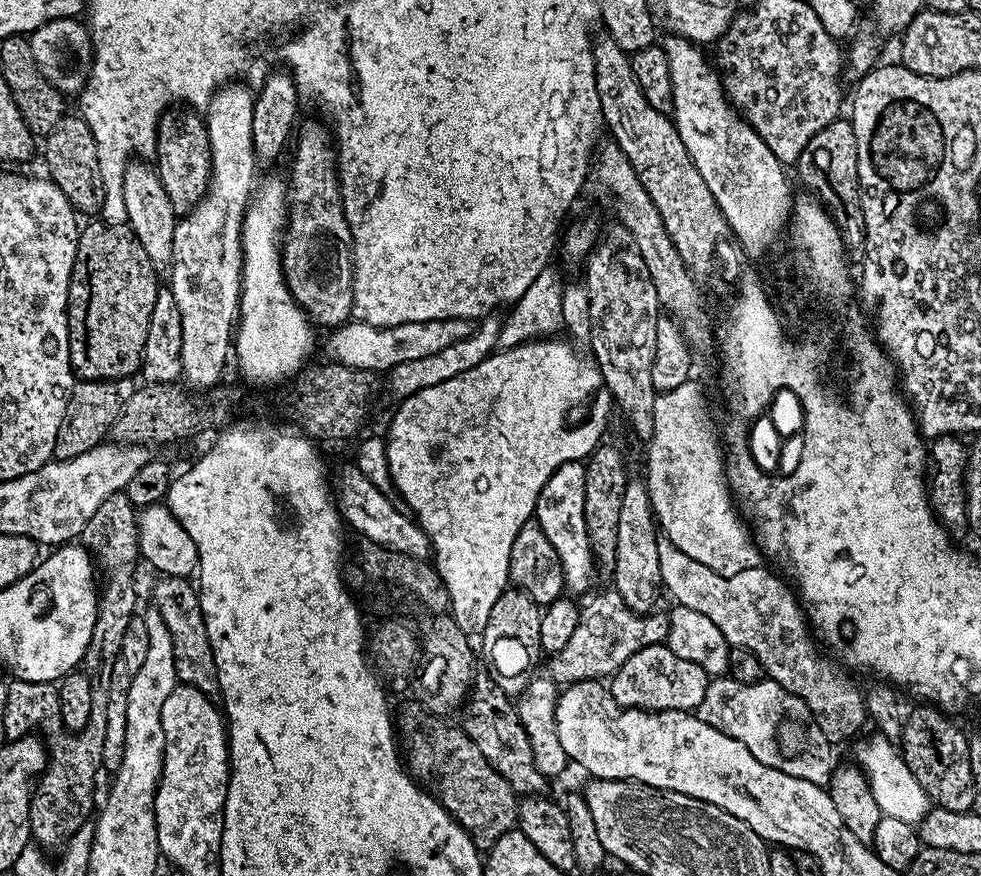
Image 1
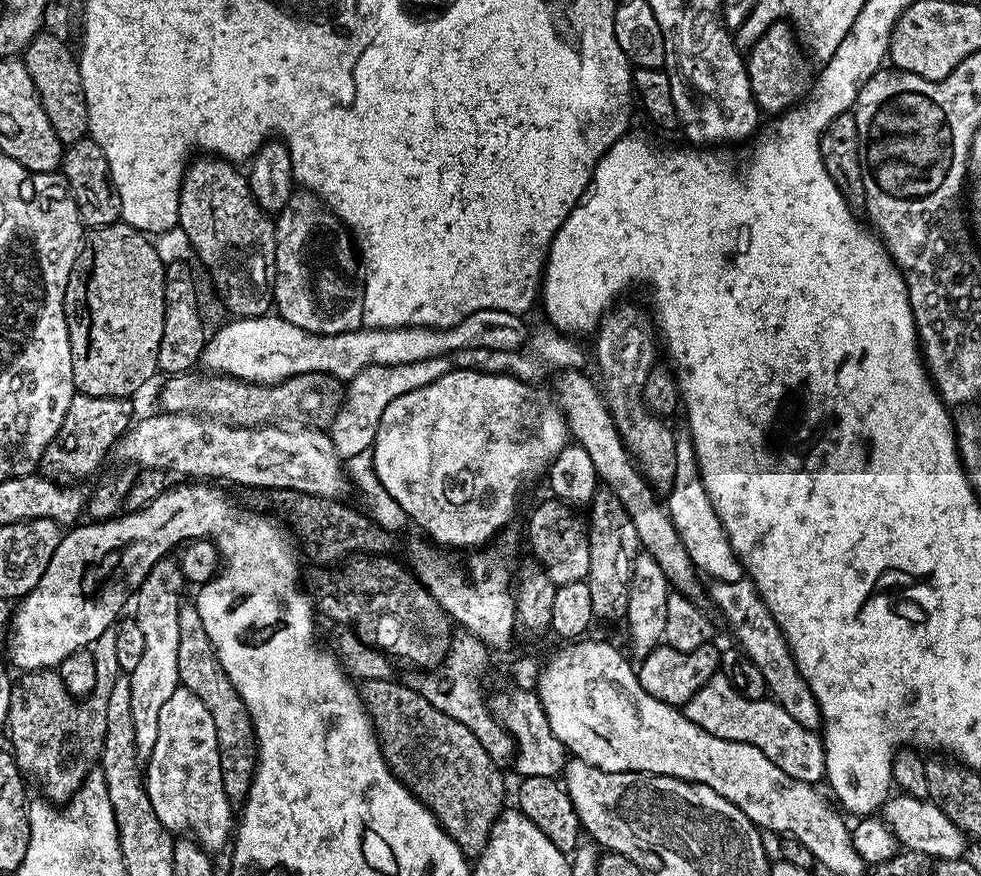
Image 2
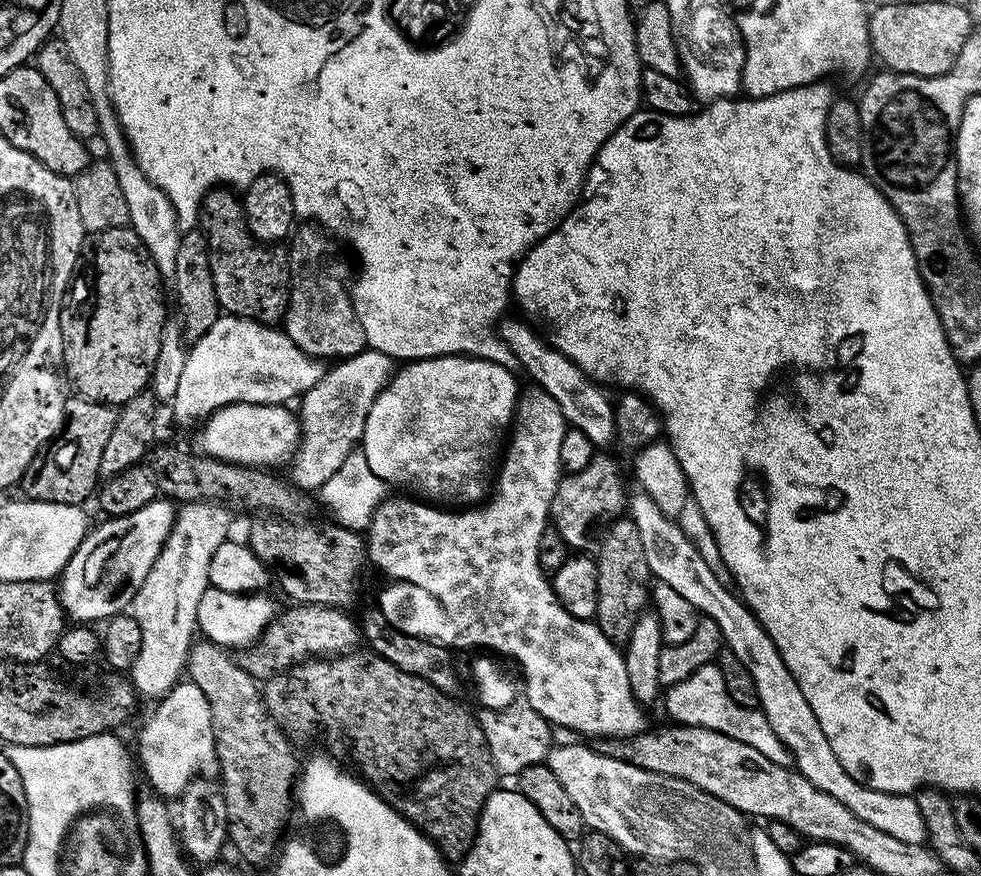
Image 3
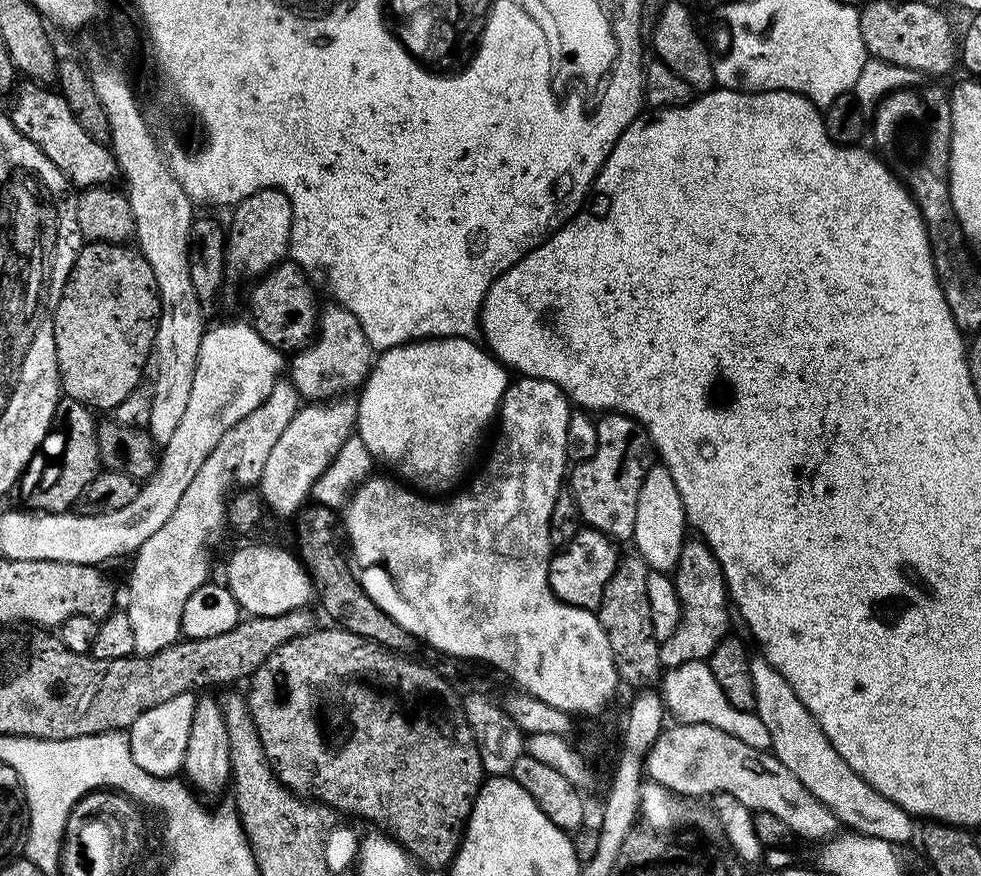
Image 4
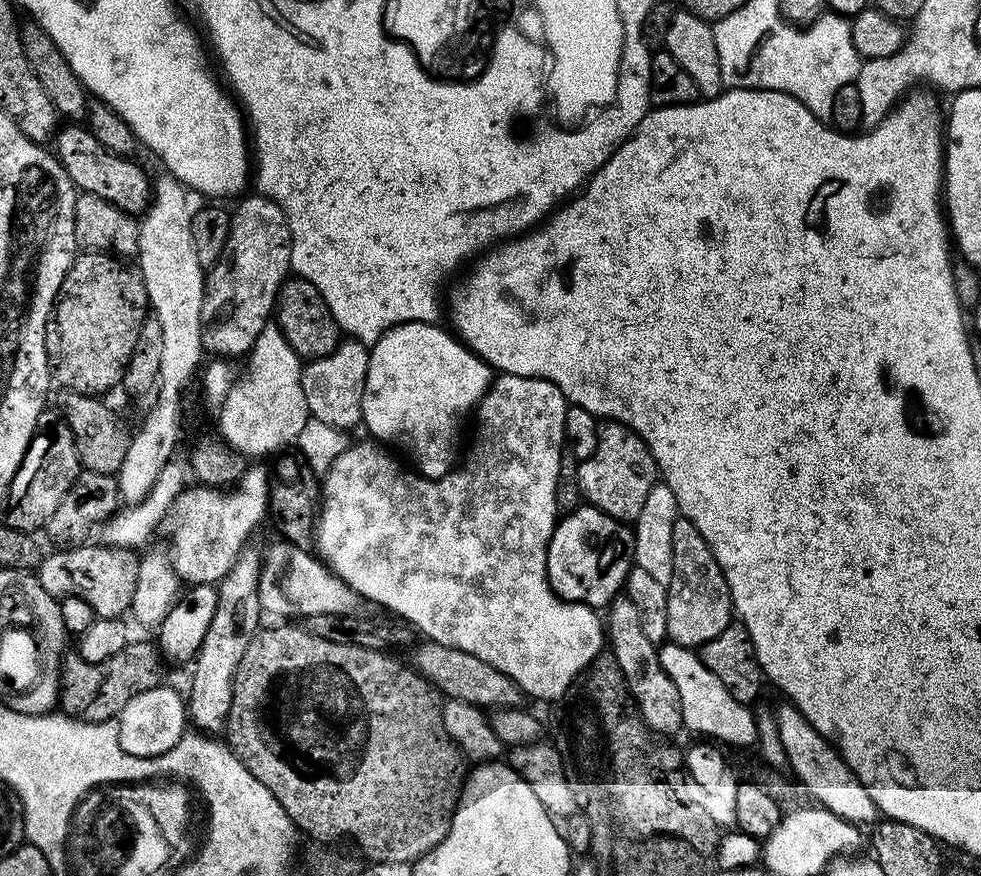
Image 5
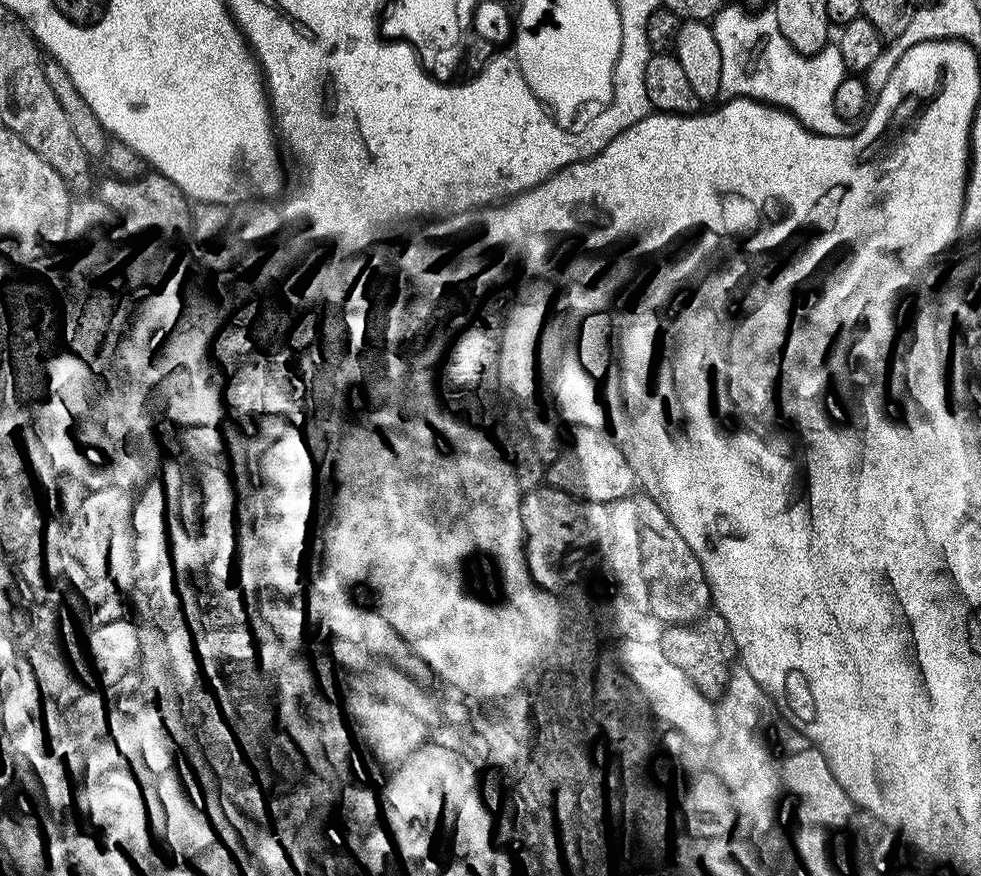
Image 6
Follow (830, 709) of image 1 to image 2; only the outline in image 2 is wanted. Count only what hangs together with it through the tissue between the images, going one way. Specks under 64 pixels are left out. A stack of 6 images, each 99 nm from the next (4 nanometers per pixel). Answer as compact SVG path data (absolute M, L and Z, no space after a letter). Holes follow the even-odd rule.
M747 578L738 582L714 580L710 584L710 596L715 606L734 632L737 645L755 662L762 676L766 678L771 697L800 726L817 731L823 723L817 700L810 693L809 684L802 678L802 674L798 673L797 664L789 652L784 632L775 622L769 608L762 602L752 581Z

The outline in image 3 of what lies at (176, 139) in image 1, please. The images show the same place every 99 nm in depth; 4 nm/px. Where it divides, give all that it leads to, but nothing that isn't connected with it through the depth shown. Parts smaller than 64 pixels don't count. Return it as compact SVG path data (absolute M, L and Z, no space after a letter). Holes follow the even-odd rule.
M221 186L205 192L200 206L199 231L204 233L210 254L214 294L221 309L230 316L242 316L260 324L276 326L288 309L288 257L280 246L257 246L244 221L244 206L235 191Z

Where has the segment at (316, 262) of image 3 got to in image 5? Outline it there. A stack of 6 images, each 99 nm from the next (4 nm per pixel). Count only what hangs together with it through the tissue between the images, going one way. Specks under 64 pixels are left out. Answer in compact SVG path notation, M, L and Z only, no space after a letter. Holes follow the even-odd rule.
M341 339L334 351L317 360L307 361L298 372L302 394L306 394L308 415L315 423L333 430L351 430L364 419L362 394L366 390L369 345L361 340Z

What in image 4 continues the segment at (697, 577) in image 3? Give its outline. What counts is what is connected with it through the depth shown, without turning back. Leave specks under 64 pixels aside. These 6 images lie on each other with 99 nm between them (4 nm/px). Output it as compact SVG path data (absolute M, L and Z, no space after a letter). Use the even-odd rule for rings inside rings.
M756 654L749 659L748 665L750 678L754 678L754 711L758 718L762 718L766 730L770 730L771 753L781 760L782 765L802 782L818 802L824 803L833 812L845 829L861 836L884 839L895 846L906 843L912 836L912 813L890 802L890 798L878 794L874 786L850 770L842 754L838 754L830 738L826 738L822 726L818 726L810 710L802 706L798 694L790 690L790 682L786 682L786 678L782 678L782 674L778 674L768 660Z

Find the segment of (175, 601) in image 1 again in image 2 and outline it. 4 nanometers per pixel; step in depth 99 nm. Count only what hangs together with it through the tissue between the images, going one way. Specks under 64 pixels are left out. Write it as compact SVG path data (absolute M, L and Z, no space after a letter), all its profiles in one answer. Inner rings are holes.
M181 603L178 610L178 678L186 690L198 694L214 718L214 734L218 734L218 754L222 766L222 782L229 798L236 796L236 788L246 790L252 784L252 774L256 770L256 732L252 728L252 715L242 702L238 690L230 682L218 654L202 626L195 603Z

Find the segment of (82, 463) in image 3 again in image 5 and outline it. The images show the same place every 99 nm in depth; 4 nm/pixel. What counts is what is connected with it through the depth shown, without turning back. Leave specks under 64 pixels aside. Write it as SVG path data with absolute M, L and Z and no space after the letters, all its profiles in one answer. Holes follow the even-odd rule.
M56 418L48 424L48 429L35 437L34 447L24 455L20 463L20 471L12 480L6 503L3 505L3 523L9 524L14 530L35 533L35 528L43 529L46 521L52 517L58 502L66 498L72 489L76 477L82 469L76 453L76 444L72 441L72 432L63 418Z

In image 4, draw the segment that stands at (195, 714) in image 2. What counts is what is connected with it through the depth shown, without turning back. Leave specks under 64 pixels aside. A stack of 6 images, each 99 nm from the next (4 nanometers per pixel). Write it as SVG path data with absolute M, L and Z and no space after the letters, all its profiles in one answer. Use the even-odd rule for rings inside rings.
M191 692L178 694L138 714L138 718L134 718L134 722L126 729L130 754L135 764L146 770L146 774L172 778L183 769L196 702L197 697Z

